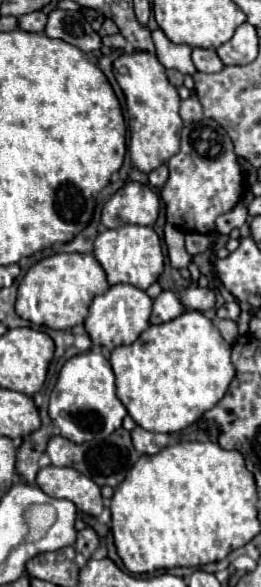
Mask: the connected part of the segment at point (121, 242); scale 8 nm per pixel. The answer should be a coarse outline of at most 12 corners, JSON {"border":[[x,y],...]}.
{"border":[[119,226],[95,238],[107,282],[147,290],[163,272],[159,236]]}

